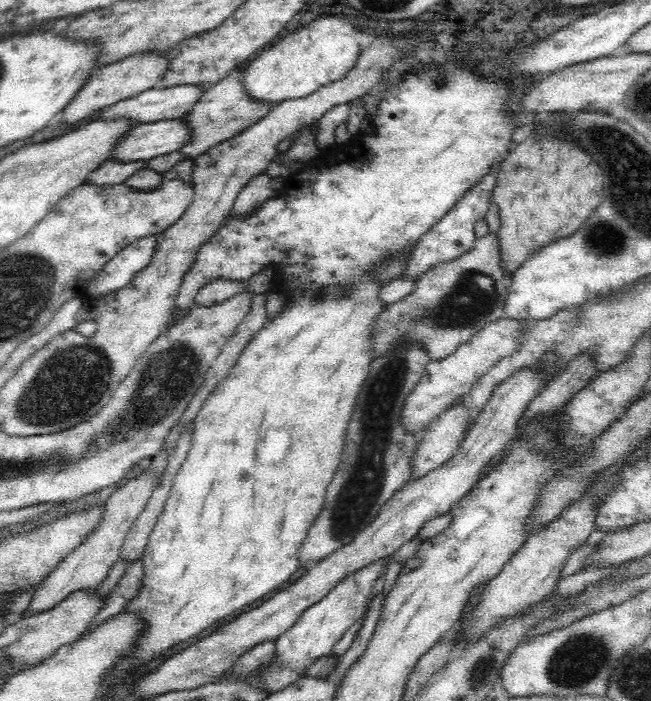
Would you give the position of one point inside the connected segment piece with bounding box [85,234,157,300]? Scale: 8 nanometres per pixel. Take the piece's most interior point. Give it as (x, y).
(118, 272)

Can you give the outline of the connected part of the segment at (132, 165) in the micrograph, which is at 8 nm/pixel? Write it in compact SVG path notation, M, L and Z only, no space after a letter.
M107 160L94 169L84 183L96 186L122 184L127 177L134 176L135 172L144 169L144 166L146 161L143 160L127 163Z

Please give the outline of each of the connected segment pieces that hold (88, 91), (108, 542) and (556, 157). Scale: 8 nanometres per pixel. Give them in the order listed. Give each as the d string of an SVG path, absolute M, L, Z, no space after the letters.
M148 52L148 54L134 55L116 62L114 64L95 68L90 72L90 78L86 80L82 88L78 90L78 94L70 100L70 104L66 104L64 112L64 122L66 124L76 124L84 118L88 118L92 112L101 110L104 106L112 106L121 100L128 100L137 93L144 92L152 88L158 80L161 80L163 73L170 67L170 60L166 60L166 52Z
M150 470L145 471L142 475L128 480L122 488L118 488L114 494L109 496L109 499L104 502L105 512L96 532L92 532L70 555L66 555L65 559L62 559L43 580L24 616L44 612L72 593L96 591L97 586L106 578L109 568L119 559L126 536L138 515L144 510L153 490L159 485L160 477L161 475L152 475Z
M531 133L524 142L518 143L514 150L510 150L506 158L499 164L499 171L496 173L495 186L493 188L492 198L496 206L498 206L498 214L500 216L500 227L497 231L499 266L500 269L504 271L504 274L510 276L510 278L534 251L576 232L581 227L581 224L601 206L603 200L606 198L603 192L604 176L602 169L600 169L596 161L594 161L590 155L586 154L586 151L582 151L580 147L574 146L574 143L570 142L570 139L555 138L554 135L550 135L549 138L546 139L532 139L530 136L534 136L534 133Z

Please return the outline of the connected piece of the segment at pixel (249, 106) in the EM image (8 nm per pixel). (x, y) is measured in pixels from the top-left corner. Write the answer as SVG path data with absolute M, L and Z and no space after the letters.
M236 72L224 77L206 90L200 96L200 100L180 118L182 123L186 123L186 130L190 131L190 136L187 137L186 144L182 144L178 154L190 160L200 156L210 147L246 130L255 121L266 116L273 106L274 104L270 103L256 103L250 95L246 94L246 89L242 87L242 74Z

